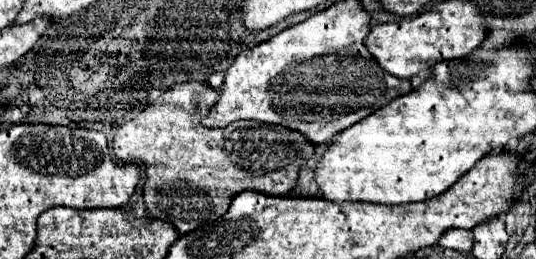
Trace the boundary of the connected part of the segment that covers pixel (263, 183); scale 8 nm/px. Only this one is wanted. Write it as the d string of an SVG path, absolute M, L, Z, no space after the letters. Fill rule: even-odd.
M179 83L179 85L173 85L169 91L165 91L155 103L147 105L135 119L123 123L115 137L113 137L113 153L117 159L121 161L127 161L127 163L143 163L145 167L145 185L143 185L143 199L145 199L145 209L147 209L147 215L153 217L153 219L161 219L169 225L173 225L179 233L187 233L191 229L197 229L199 225L203 223L209 223L209 221L215 221L219 219L225 211L227 211L227 205L231 201L231 197L235 193L241 193L241 191L259 191L259 193L265 193L265 195L287 195L293 191L295 187L295 179L297 179L297 169L305 163L305 159L309 159L313 155L313 145L307 143L307 139L301 135L301 133L295 133L283 125L267 125L267 123L259 123L259 121L237 121L237 123L231 123L229 127L223 127L223 129L209 129L209 127L203 127L201 125L201 119L207 117L207 107L211 107L215 103L215 97L217 91L211 89L207 83Z

